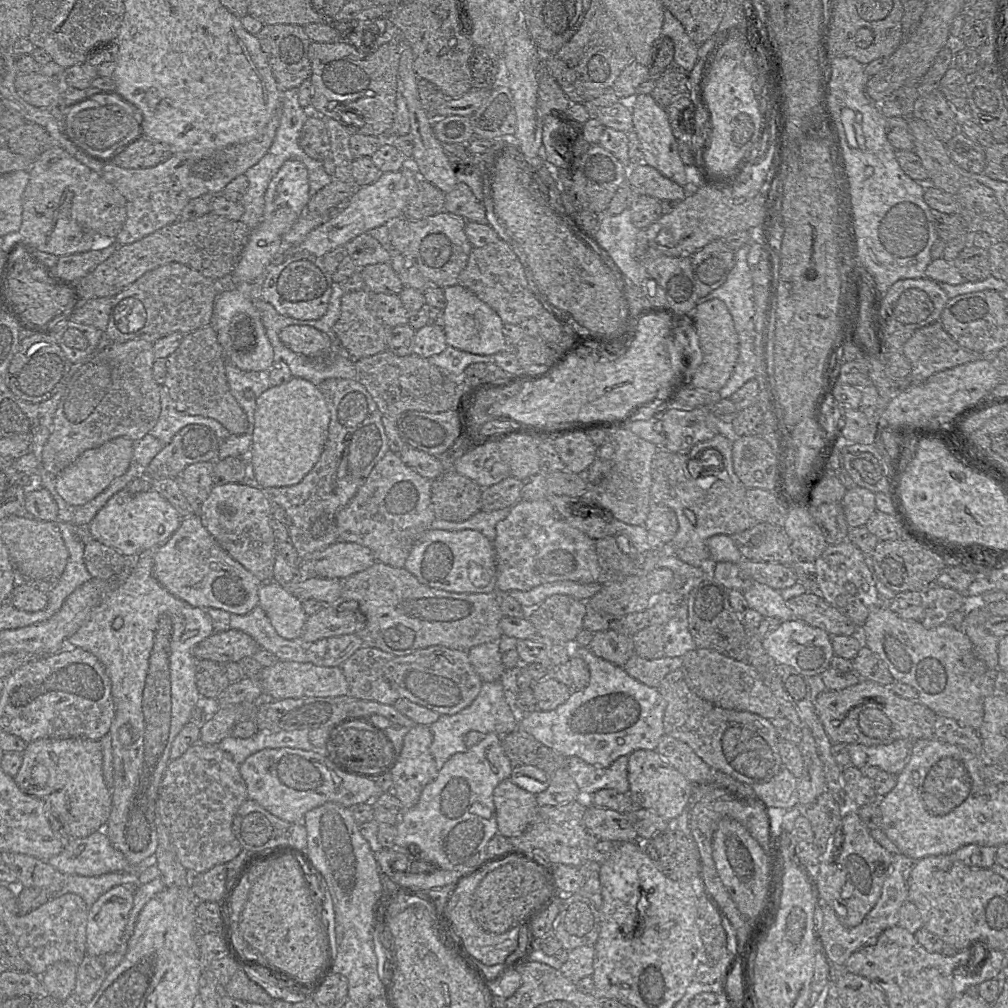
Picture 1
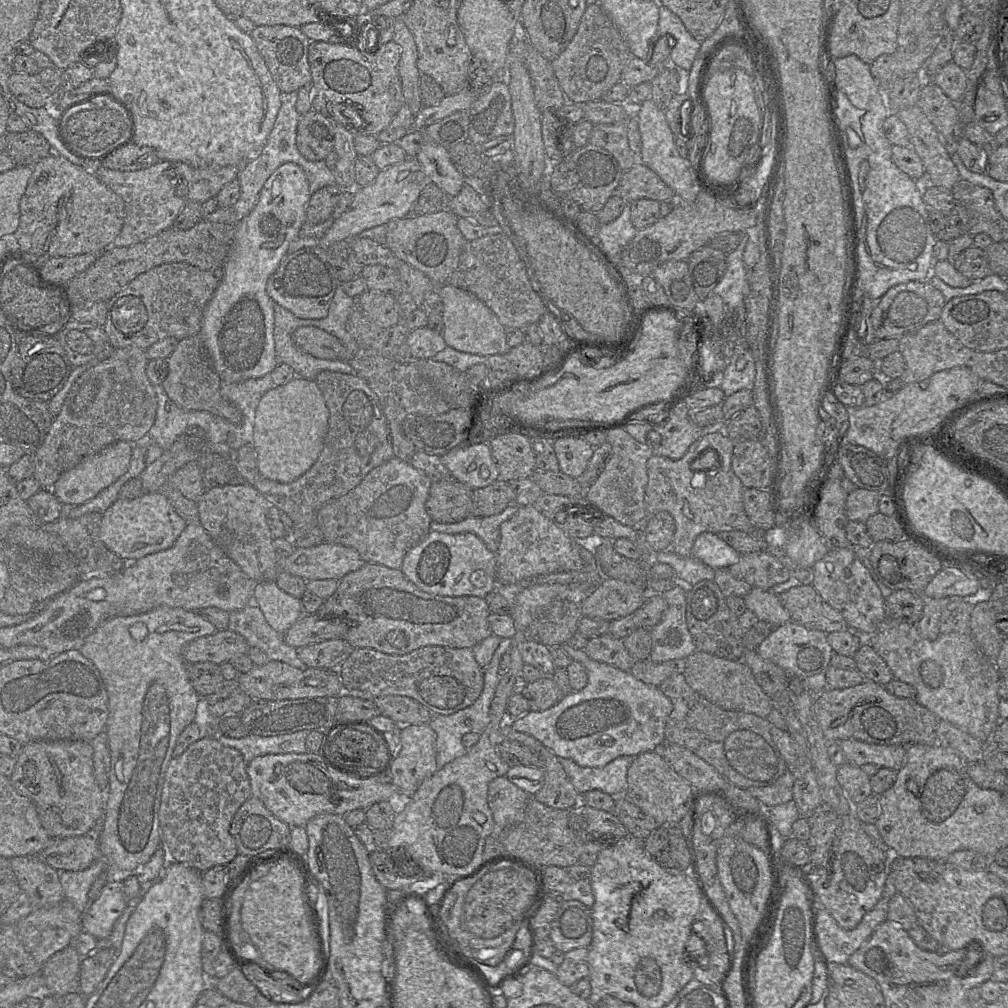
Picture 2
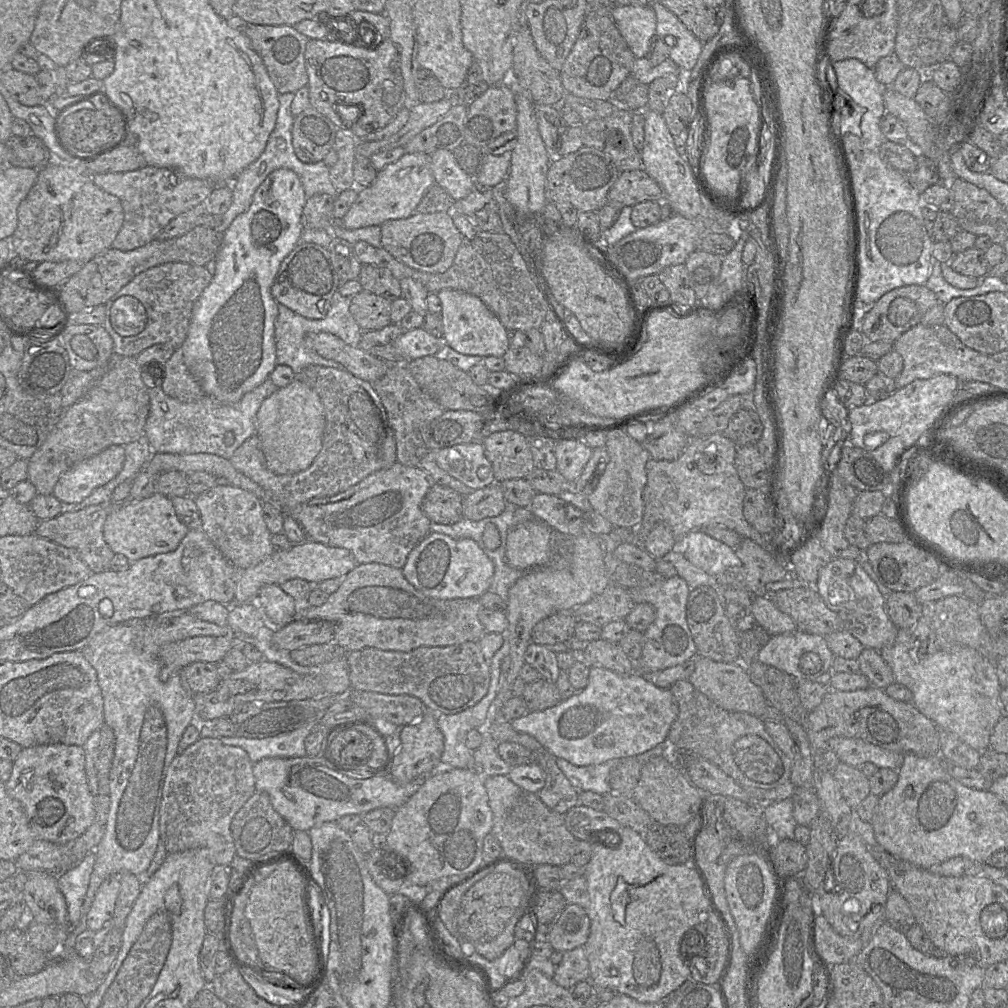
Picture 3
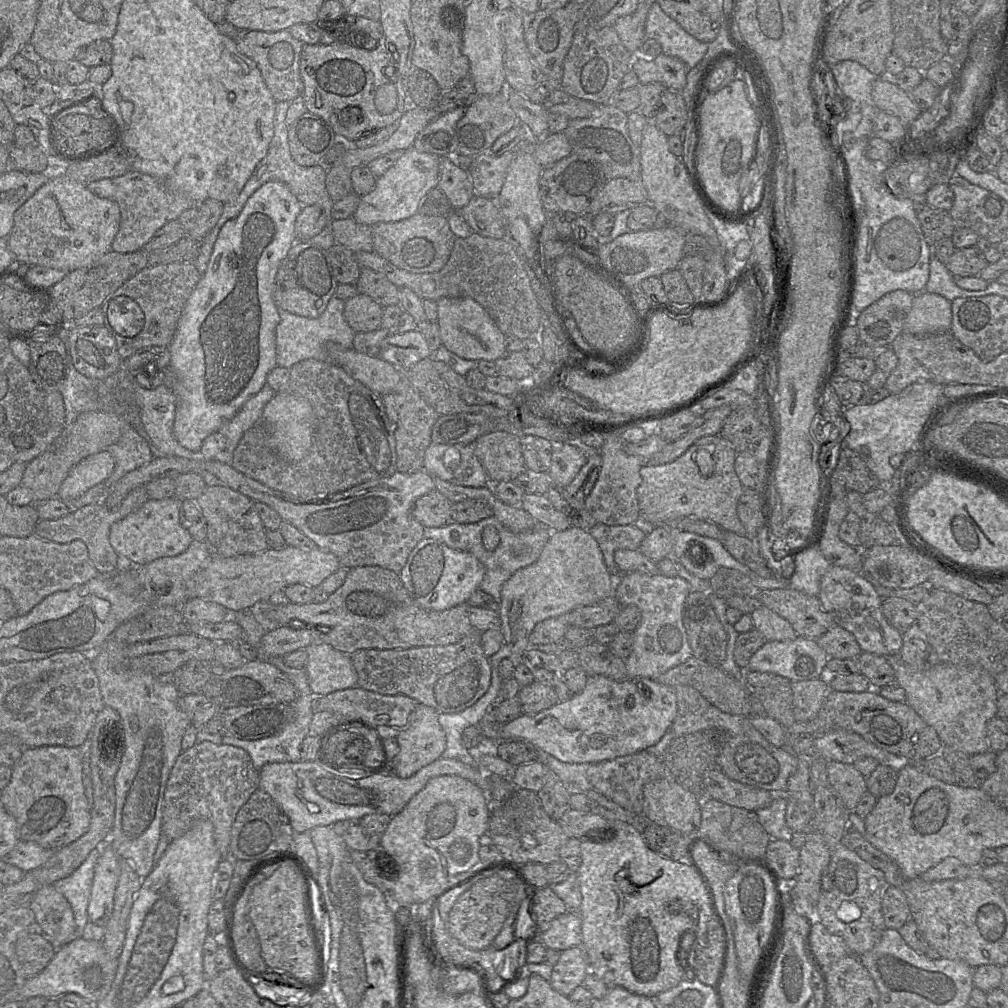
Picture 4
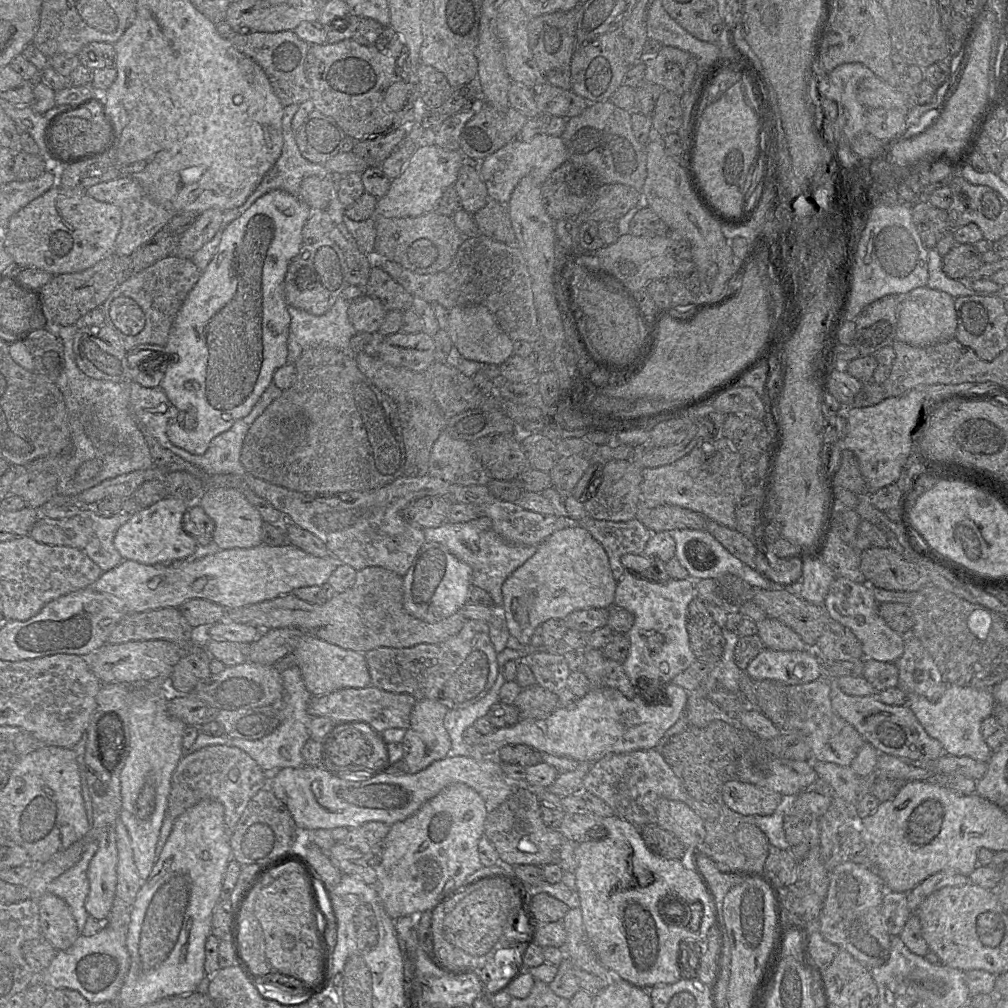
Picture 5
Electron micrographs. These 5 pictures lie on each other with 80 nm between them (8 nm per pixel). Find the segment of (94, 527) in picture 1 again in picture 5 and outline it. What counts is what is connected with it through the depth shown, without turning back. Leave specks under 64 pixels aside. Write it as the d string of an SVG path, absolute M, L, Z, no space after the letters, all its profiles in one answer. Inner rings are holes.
M167 496L156 503L140 509L125 522L114 536L114 546L123 560L133 560L145 565L172 563L204 554L195 539L182 527L182 519L189 503Z

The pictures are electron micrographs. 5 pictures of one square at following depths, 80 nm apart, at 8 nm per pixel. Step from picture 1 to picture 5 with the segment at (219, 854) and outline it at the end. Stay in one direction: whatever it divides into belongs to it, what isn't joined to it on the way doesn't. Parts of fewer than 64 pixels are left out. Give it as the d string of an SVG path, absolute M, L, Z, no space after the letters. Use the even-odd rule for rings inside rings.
M210 745L197 751L185 753L179 761L171 780L167 814L176 819L203 799L219 801L224 806L224 820L231 834L250 799L261 789L268 787L268 775L254 759L242 749L231 745Z

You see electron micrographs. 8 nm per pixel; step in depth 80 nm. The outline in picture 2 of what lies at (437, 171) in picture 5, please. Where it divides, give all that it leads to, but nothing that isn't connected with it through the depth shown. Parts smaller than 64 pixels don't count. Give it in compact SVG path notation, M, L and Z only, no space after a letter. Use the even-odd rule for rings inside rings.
M406 157L402 162L381 170L372 183L353 189L351 204L340 217L332 221L330 227L319 237L318 246L329 248L336 242L355 238L366 229L386 225L392 219L407 216L420 192L429 182L427 175L415 158Z

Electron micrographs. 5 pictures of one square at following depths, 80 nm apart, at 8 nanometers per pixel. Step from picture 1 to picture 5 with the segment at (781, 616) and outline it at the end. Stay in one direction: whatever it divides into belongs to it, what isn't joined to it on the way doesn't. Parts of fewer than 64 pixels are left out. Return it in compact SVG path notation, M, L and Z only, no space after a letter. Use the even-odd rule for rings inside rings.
M766 617L756 622L758 636L767 648L773 650L793 651L808 648L801 637L781 621Z

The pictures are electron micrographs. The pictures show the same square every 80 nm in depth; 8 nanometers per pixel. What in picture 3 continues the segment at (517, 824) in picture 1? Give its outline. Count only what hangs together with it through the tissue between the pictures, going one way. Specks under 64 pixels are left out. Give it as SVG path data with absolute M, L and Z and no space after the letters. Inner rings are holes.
M494 775L486 778L485 788L489 806L495 818L504 815L523 792L518 785L505 775Z

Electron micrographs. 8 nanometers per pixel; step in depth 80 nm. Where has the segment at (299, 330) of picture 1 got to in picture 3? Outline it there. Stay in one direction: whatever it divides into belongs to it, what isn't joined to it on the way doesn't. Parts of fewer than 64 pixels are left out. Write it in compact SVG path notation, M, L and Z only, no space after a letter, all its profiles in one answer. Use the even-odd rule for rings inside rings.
M307 333L304 343L311 351L325 359L340 363L355 377L370 383L383 377L390 365L359 347L351 347L331 333Z

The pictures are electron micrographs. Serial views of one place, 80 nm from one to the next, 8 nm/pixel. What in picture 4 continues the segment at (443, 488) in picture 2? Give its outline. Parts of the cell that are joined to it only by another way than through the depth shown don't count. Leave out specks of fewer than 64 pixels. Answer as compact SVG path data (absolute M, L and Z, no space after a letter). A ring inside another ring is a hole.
M433 490L416 500L412 509L412 515L416 521L418 521L423 527L443 527L449 525L450 523L455 523L451 521L451 507L453 503L441 494L438 490Z

